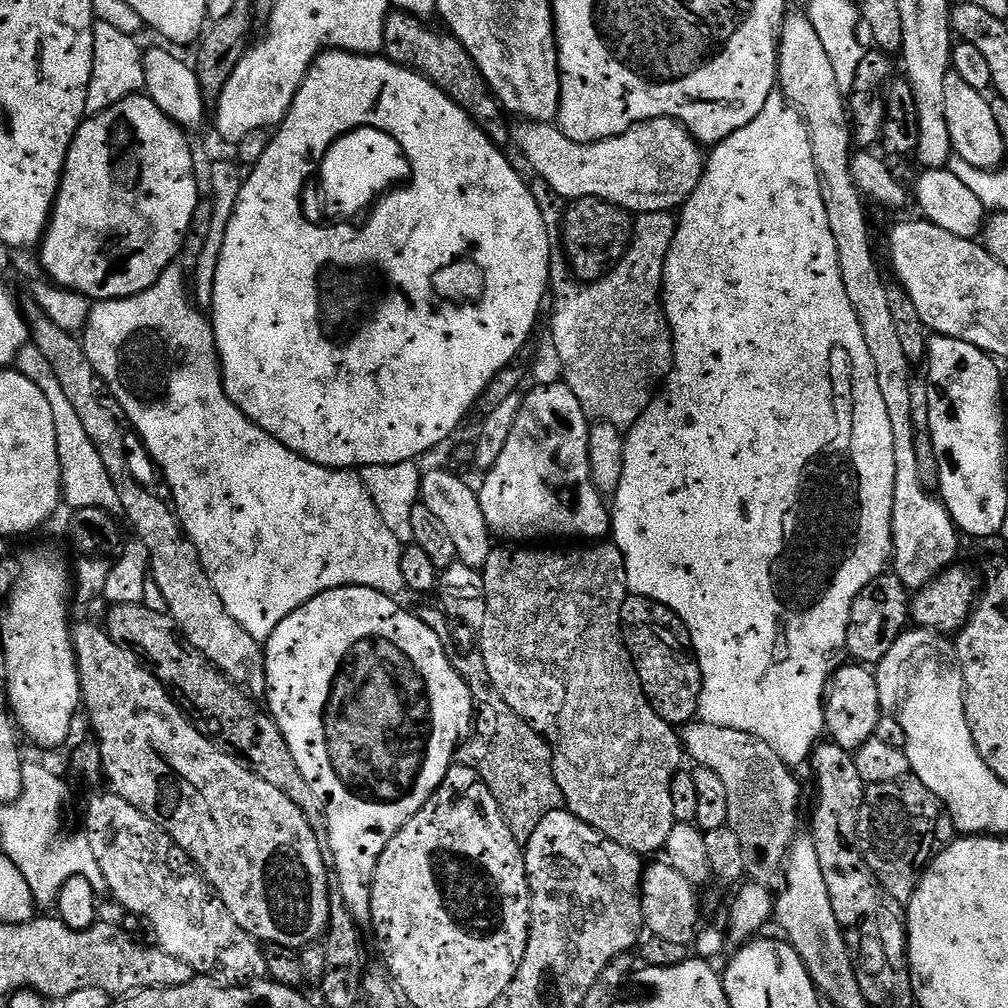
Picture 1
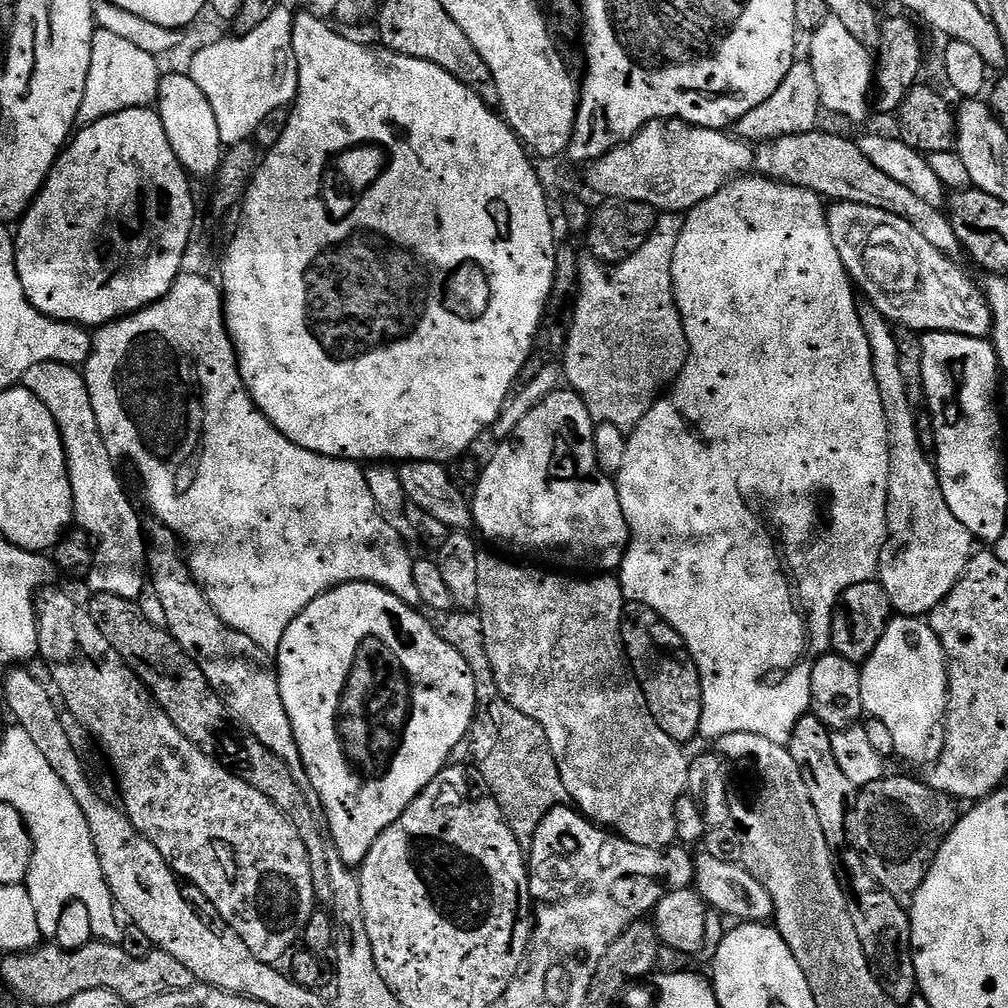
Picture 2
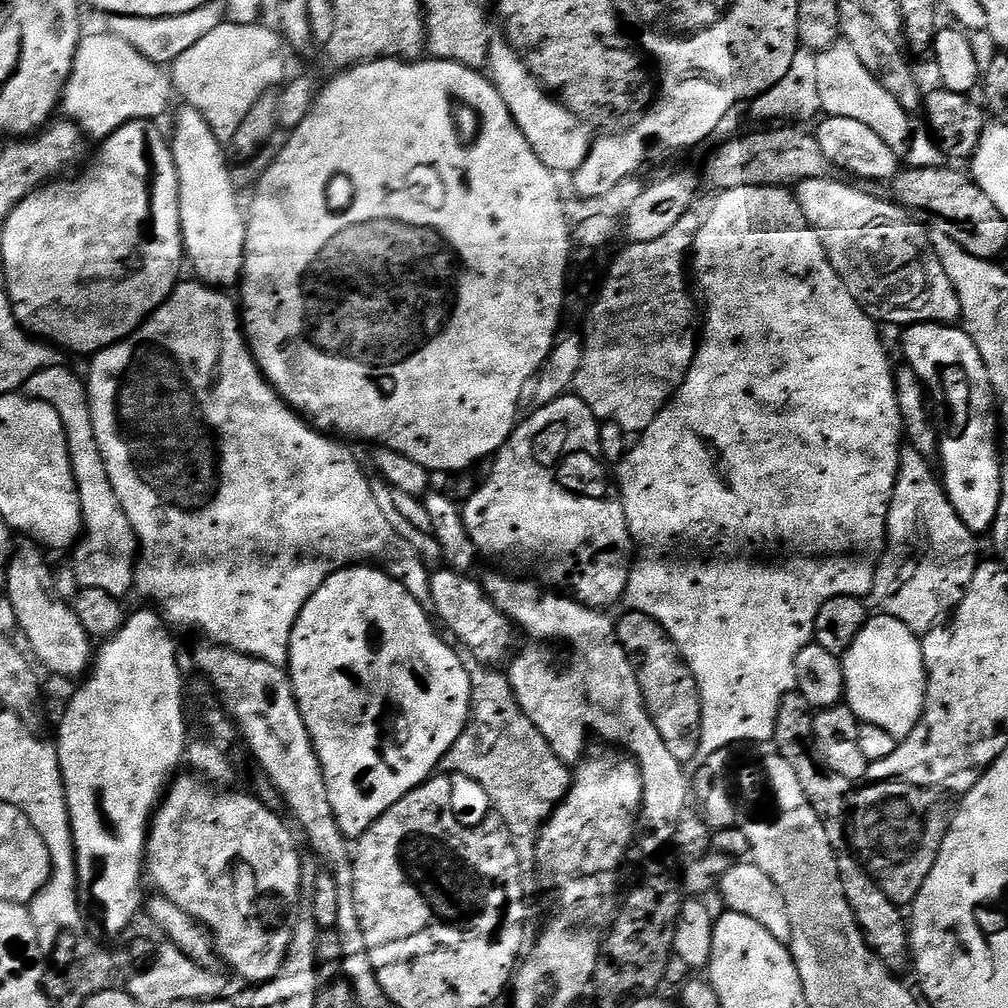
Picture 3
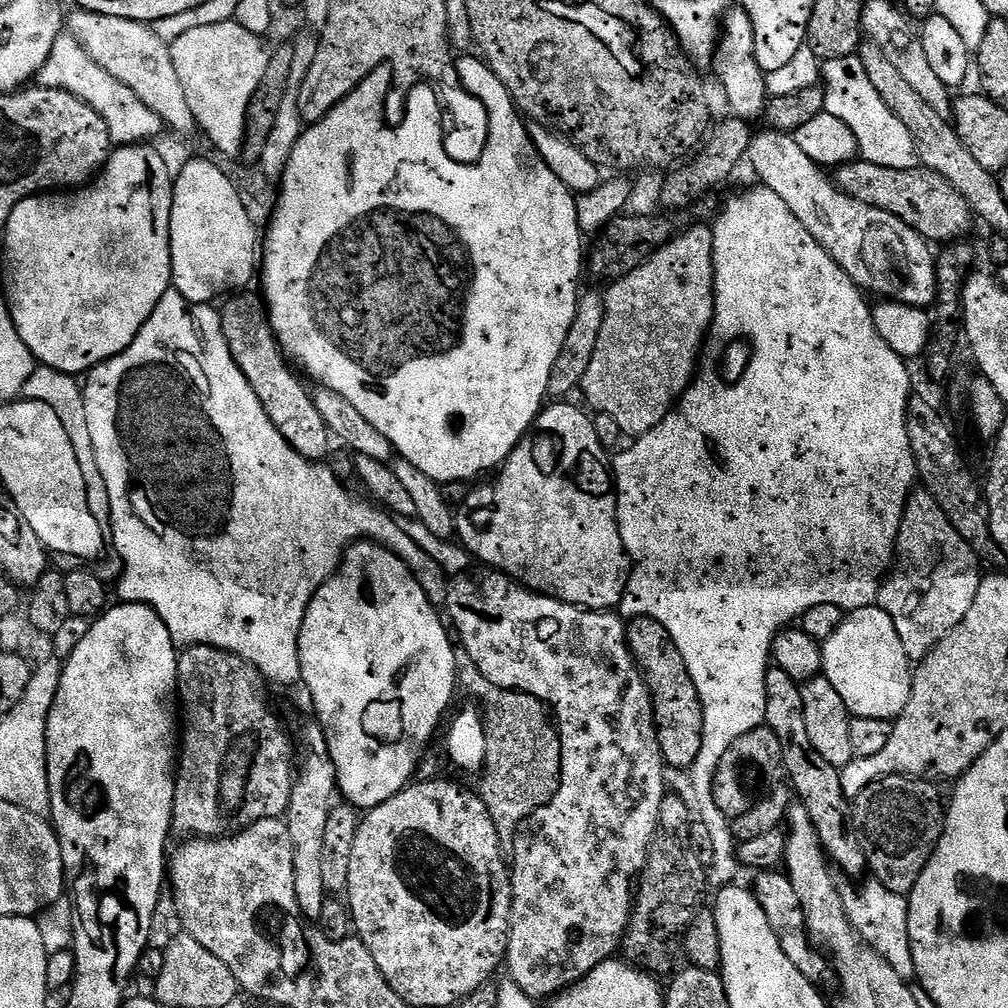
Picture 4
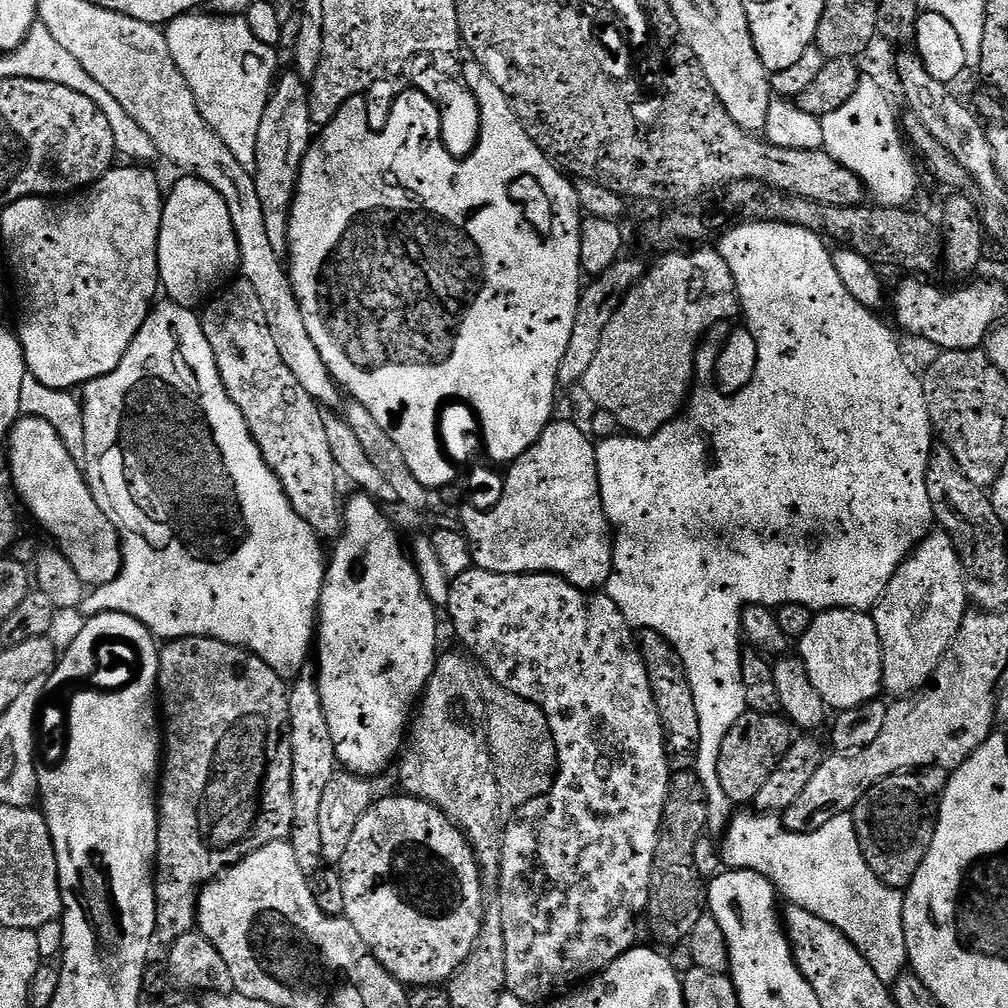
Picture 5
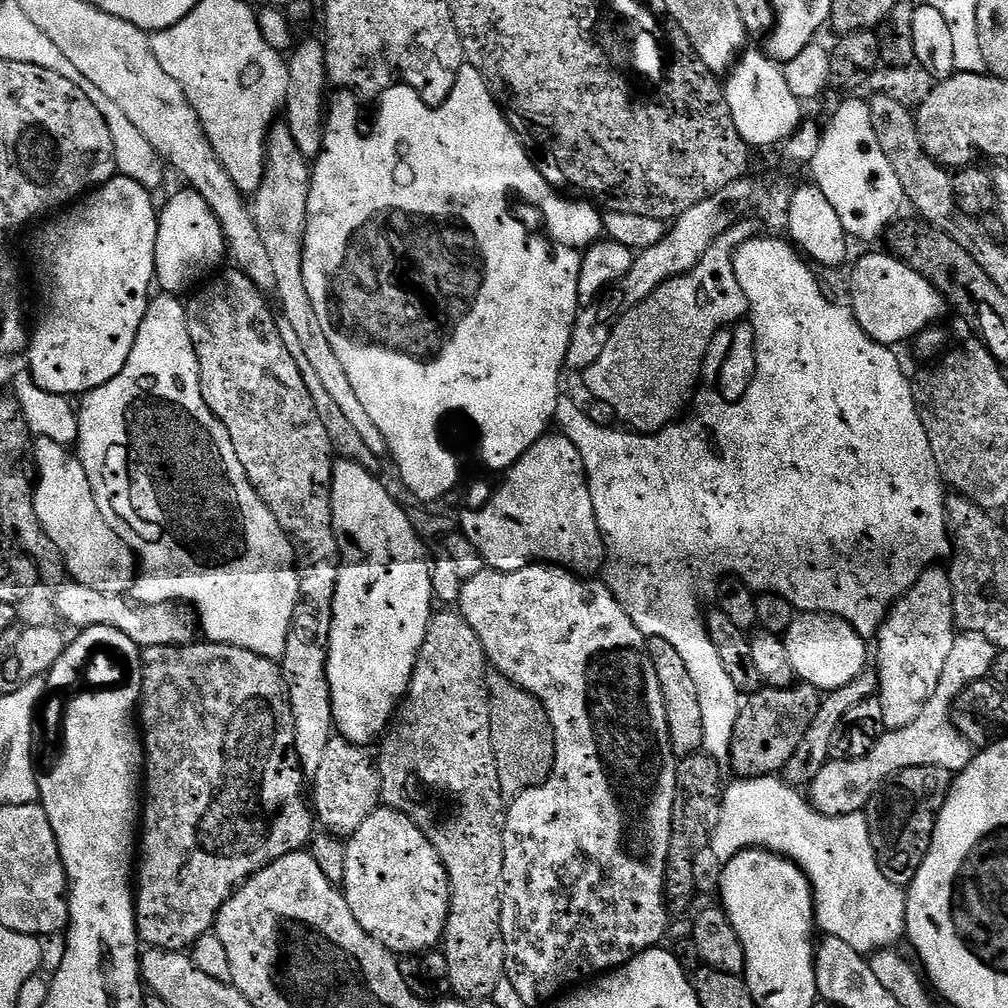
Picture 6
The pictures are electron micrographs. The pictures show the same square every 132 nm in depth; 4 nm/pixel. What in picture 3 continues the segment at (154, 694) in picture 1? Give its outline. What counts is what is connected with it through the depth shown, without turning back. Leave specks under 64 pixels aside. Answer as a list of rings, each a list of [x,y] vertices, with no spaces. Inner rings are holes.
[[[17,547],[13,551],[6,573],[6,599],[16,615],[16,628],[24,631],[24,636],[32,647],[31,655],[37,661],[40,659],[48,667],[49,673],[71,678],[83,677],[94,660],[93,641],[82,622],[78,622],[78,614],[71,603],[58,602],[58,597],[53,591],[53,569],[50,566],[48,568],[47,562],[44,561],[45,553],[39,547],[28,547],[32,548]],[[181,775],[179,778],[173,779],[170,787],[164,793],[164,799],[161,800],[160,807],[152,814],[152,823],[148,830],[148,846],[146,849],[147,875],[150,877],[151,883],[152,880],[156,883],[155,891],[159,895],[166,896],[176,906],[186,910],[186,914],[190,914],[196,919],[196,923],[203,924],[211,932],[214,947],[221,961],[225,960],[242,979],[249,980],[252,986],[265,984],[266,981],[272,980],[278,974],[278,970],[286,958],[286,950],[290,946],[292,926],[302,903],[300,895],[300,862],[302,853],[296,849],[296,840],[292,837],[293,829],[291,827],[288,829],[276,817],[277,813],[264,805],[263,800],[252,794],[247,796],[244,792],[232,792],[236,790],[217,790],[211,783],[201,779],[199,775],[187,775],[184,777]]]

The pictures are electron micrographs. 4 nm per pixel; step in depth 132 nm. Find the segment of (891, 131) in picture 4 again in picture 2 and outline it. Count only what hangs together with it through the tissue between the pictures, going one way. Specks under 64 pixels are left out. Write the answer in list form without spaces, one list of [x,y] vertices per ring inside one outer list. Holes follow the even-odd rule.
[[[829,16],[822,26],[818,26],[816,32],[811,33],[808,44],[808,56],[812,59],[810,63],[810,75],[818,81],[818,94],[820,102],[825,113],[833,112],[836,116],[845,116],[848,120],[864,120],[870,112],[870,93],[874,88],[874,56],[858,38],[850,35],[850,30],[838,18]]]

